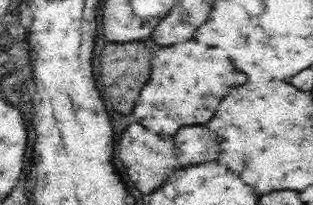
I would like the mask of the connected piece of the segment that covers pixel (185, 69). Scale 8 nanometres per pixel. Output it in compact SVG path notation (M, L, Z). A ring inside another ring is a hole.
M196 40L160 47L152 57L152 73L134 107L134 117L146 129L174 135L184 125L206 123L214 117L224 95L234 87L234 65L218 49L206 49Z

